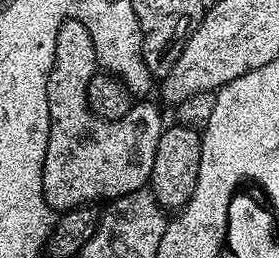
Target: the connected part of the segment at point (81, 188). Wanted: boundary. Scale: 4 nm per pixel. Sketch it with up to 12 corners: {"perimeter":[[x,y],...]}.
{"perimeter":[[89,24],[55,34],[43,198],[54,213],[146,187],[161,112],[90,110]]}

